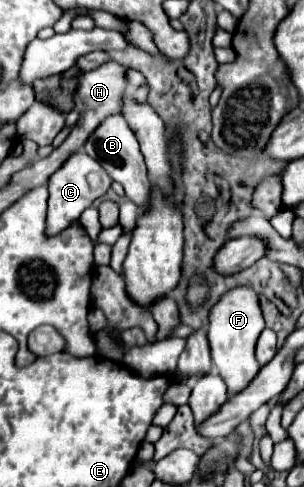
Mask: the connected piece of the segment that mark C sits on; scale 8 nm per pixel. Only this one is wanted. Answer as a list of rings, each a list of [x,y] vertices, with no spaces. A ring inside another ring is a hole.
[[[83,150],[71,154],[65,162],[63,168],[59,168],[51,178],[49,178],[49,212],[47,212],[47,232],[57,234],[65,230],[73,220],[81,216],[85,208],[89,208],[97,198],[101,198],[111,186],[111,178],[107,172]]]

